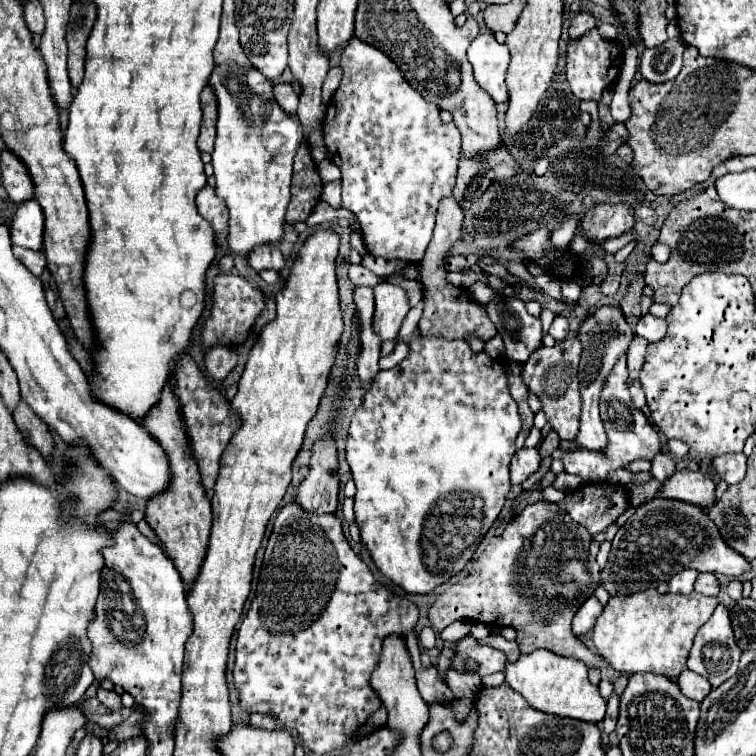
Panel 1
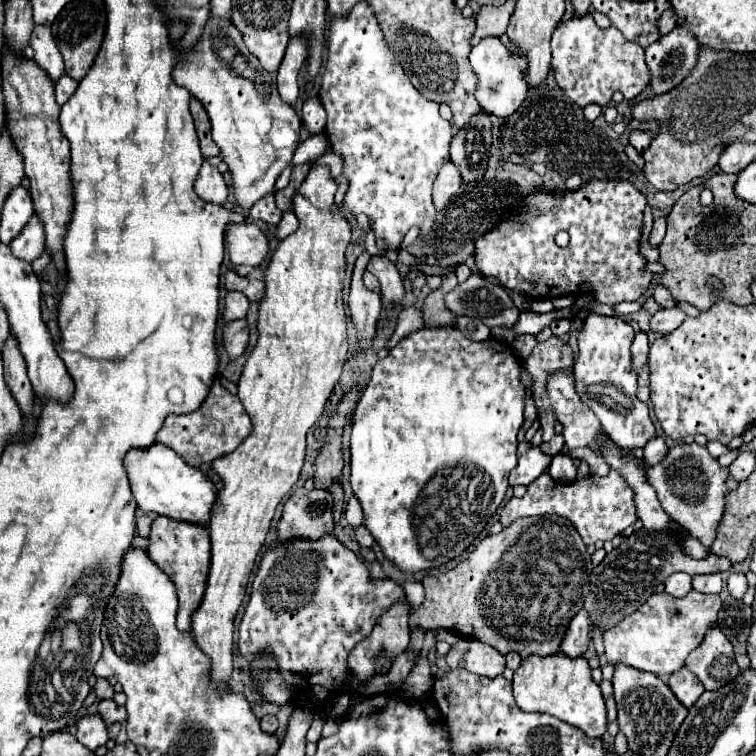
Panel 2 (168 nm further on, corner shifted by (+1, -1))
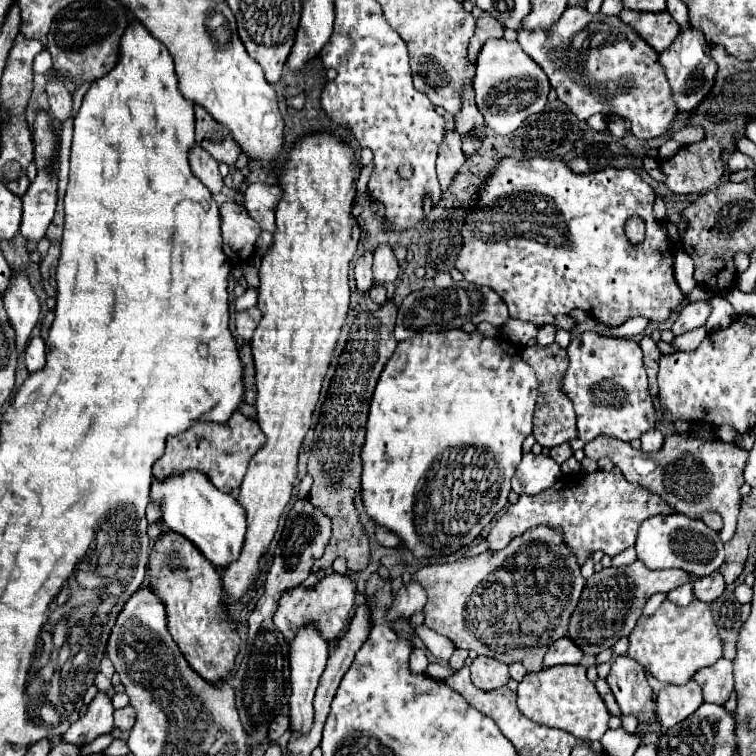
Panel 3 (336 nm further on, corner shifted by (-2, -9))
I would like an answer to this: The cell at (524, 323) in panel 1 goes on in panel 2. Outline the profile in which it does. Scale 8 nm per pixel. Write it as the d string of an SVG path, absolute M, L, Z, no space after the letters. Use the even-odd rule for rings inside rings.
M480 275L458 283L458 287L446 295L446 307L462 317L478 317L490 329L512 329L520 317L508 291Z

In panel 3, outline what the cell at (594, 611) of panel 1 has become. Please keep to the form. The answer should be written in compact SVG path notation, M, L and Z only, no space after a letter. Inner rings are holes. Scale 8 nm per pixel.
M563 637L563 639L557 639L557 641L549 647L549 651L545 653L545 659L543 659L543 667L565 665L565 663L575 665L575 663L581 661L581 657L583 657L583 653L577 651L575 643L573 643L571 639Z

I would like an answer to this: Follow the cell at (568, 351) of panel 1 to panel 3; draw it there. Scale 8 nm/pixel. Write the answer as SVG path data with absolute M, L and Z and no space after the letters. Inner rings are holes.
M681 433L665 437L661 451L653 455L633 449L625 441L609 437L593 439L591 443L585 445L583 451L587 457L595 461L601 457L609 457L613 465L621 469L625 479L651 489L687 517L699 517L699 513L703 511L717 511L725 521L725 527L719 531L721 541L725 543L733 537L741 505L739 489L745 483L743 471L749 451L737 447L735 443L725 443L721 439L701 439L695 435L681 435Z

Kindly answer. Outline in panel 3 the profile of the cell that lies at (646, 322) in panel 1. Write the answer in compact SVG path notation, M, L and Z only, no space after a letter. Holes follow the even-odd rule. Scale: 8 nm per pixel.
M695 301L683 307L683 311L679 313L677 321L673 323L673 333L675 335L683 335L691 329L697 329L701 325L705 325L707 317L711 315L711 303L709 301Z

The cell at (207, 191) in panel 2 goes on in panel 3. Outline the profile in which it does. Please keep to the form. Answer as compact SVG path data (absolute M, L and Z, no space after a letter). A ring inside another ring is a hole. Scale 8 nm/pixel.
M197 143L189 153L189 163L193 175L197 175L211 193L219 193L223 189L223 177L217 169L219 163L203 147L197 147Z

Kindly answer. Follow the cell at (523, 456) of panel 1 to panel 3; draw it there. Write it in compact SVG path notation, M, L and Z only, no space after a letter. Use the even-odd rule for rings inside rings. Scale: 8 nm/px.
M525 453L513 475L513 491L517 495L537 495L553 487L559 477L561 469L551 457Z

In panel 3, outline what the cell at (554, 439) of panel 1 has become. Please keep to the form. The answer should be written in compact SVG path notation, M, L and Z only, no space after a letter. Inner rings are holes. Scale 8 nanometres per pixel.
M565 443L565 445L557 445L557 447L551 449L551 457L553 457L559 465L561 465L563 461L567 461L571 455L573 455L573 451L571 451L571 445L569 445L569 443Z

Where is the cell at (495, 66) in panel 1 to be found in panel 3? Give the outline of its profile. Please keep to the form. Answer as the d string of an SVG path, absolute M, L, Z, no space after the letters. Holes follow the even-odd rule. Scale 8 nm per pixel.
M489 39L483 45L477 59L477 75L473 85L477 93L477 107L485 119L485 125L499 135L513 133L529 115L541 113L551 91L543 69L519 47L517 41L505 39Z

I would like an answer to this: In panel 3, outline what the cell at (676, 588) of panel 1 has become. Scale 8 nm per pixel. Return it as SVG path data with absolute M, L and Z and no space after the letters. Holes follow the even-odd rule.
M683 583L681 587L669 591L667 593L667 599L671 603L675 603L677 607L687 607L693 601L693 585L691 583Z

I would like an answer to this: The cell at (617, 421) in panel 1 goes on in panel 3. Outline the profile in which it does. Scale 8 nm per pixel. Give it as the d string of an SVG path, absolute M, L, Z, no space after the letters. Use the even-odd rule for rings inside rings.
M585 331L571 339L567 347L569 367L561 381L561 391L569 395L577 415L579 439L585 443L599 435L631 441L655 427L655 407L647 389L641 347L633 339L603 337Z

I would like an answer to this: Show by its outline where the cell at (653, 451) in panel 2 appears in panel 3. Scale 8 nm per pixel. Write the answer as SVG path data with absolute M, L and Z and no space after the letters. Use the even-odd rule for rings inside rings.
M649 429L649 431L645 431L645 435L641 435L641 449L645 453L659 451L661 445L663 445L663 435L659 429Z

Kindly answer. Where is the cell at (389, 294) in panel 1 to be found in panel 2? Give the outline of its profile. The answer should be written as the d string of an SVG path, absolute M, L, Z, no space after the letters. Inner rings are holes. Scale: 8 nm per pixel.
M378 255L368 261L368 271L378 277L378 281L382 285L380 295L384 299L388 299L392 305L402 305L406 291L404 291L404 283L402 283L402 277L400 277L396 265L388 257Z

